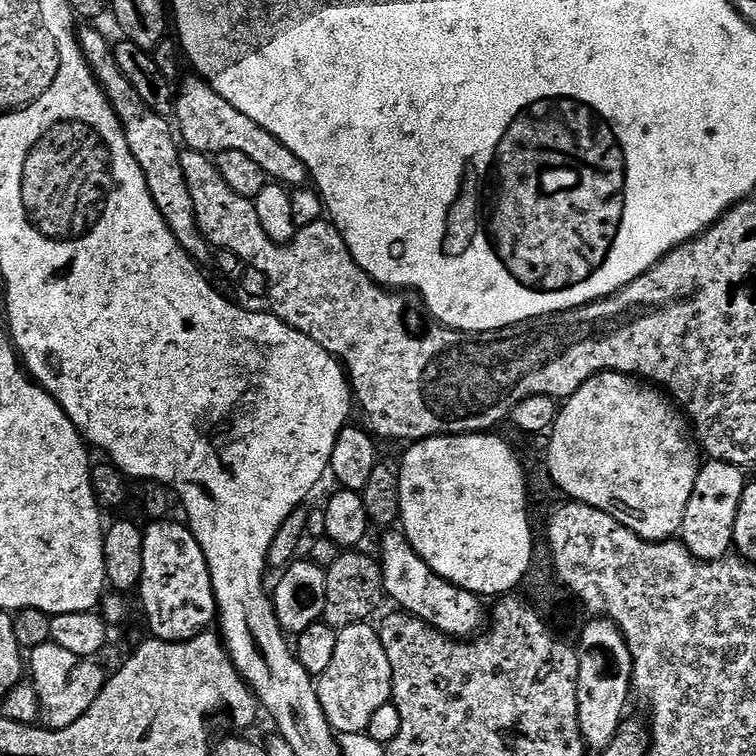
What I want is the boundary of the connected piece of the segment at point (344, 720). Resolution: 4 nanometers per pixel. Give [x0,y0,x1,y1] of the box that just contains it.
[315,622,392,734]

